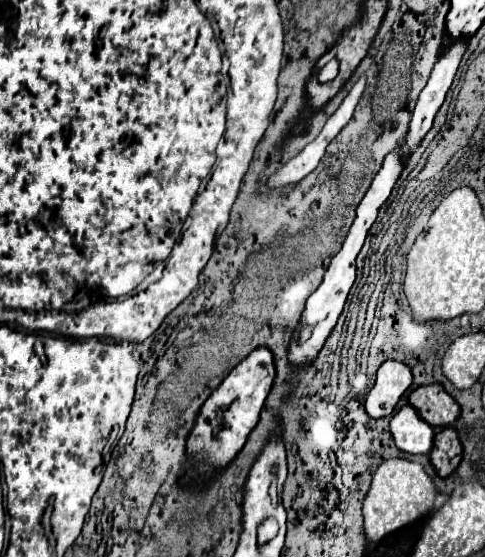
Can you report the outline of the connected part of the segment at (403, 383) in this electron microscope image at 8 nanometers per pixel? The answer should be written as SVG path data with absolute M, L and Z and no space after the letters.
M384 361L376 373L376 383L370 389L364 409L368 417L380 419L394 411L402 393L412 385L410 367L400 361Z

